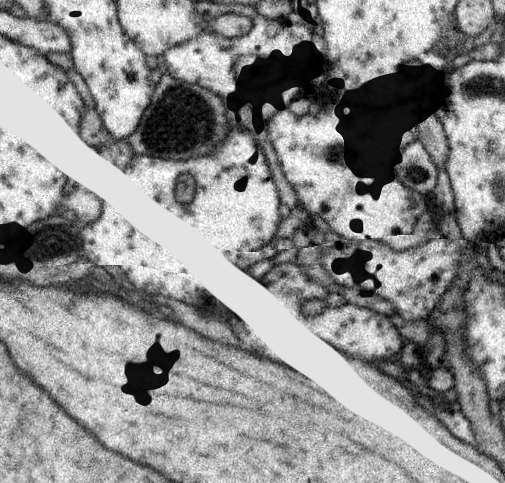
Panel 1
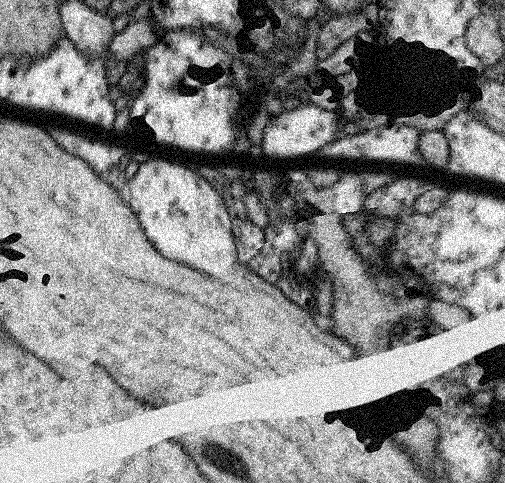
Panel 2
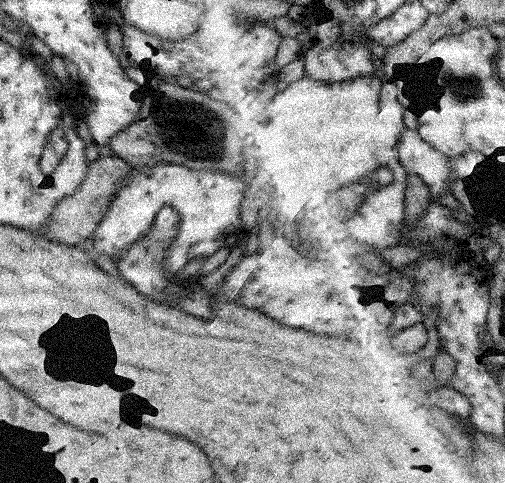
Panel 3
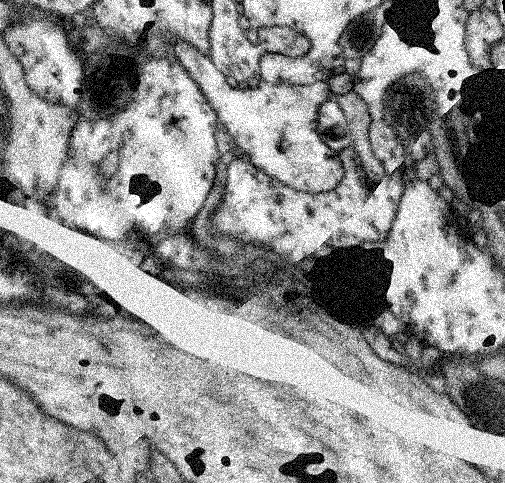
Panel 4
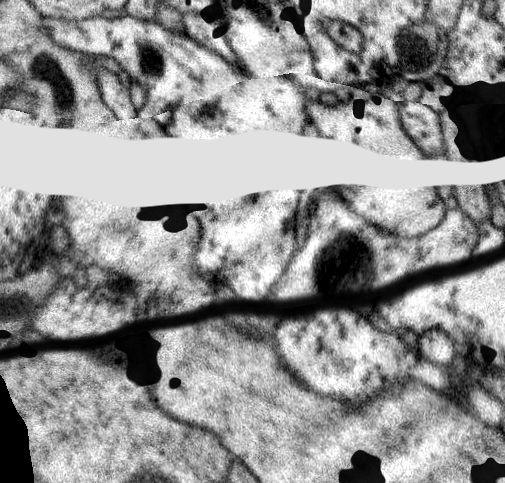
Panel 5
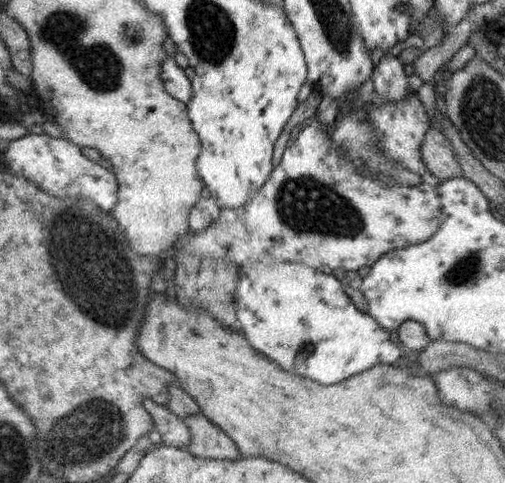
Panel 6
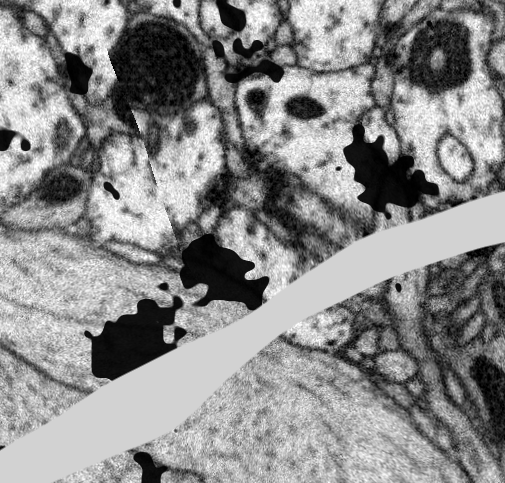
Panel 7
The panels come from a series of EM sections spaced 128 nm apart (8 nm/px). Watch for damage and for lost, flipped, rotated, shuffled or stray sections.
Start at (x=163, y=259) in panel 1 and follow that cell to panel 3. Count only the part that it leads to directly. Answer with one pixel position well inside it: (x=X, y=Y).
(x=212, y=203)

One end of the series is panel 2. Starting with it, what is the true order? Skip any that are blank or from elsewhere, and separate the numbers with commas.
2, 3, 7, 1, 4, 5, 6

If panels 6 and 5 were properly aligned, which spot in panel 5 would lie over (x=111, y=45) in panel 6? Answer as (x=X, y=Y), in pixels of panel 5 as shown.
(x=68, y=85)

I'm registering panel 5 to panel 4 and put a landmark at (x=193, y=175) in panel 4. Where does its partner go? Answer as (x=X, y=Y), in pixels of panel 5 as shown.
(x=274, y=236)

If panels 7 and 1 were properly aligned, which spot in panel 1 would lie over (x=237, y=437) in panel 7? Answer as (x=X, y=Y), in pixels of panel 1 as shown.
(x=259, y=460)

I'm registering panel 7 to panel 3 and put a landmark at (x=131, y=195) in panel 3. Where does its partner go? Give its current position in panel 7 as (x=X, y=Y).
(x=123, y=180)

